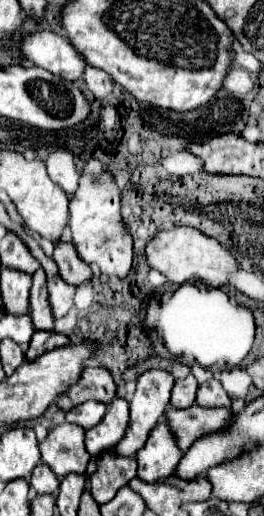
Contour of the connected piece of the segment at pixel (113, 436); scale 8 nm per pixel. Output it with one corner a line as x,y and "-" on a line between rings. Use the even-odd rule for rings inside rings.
114,398
106,416
90,430
86,430
86,450
94,456
96,452
116,446
128,428
128,402
124,398

